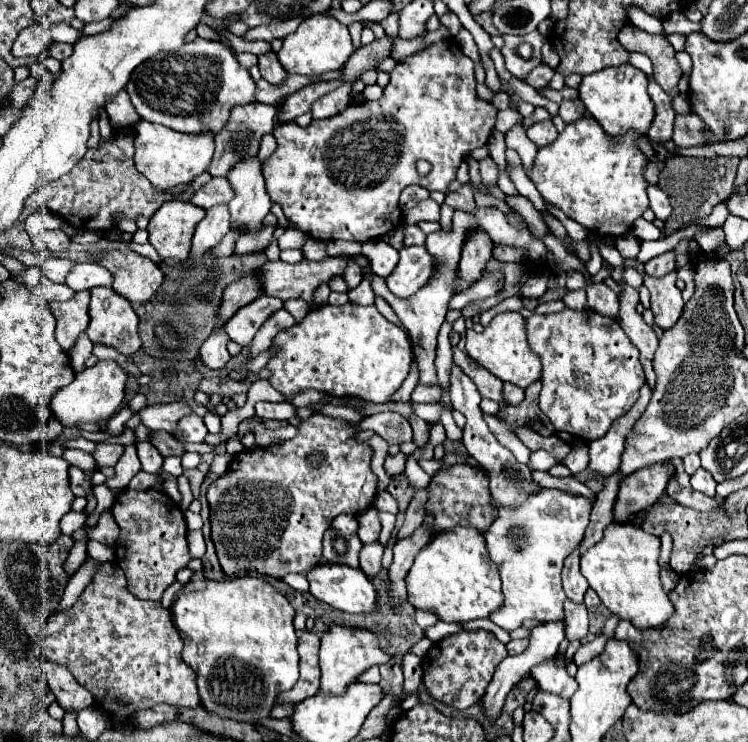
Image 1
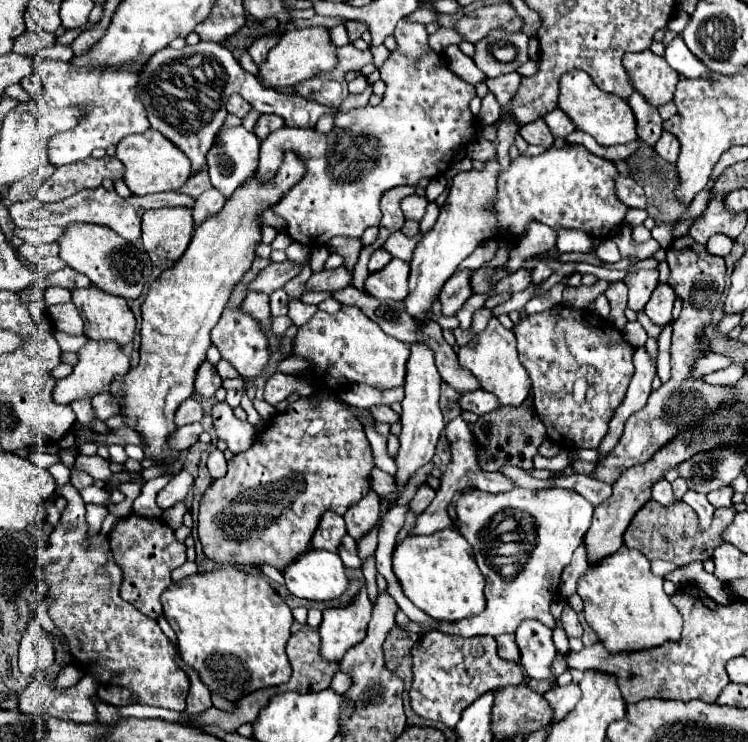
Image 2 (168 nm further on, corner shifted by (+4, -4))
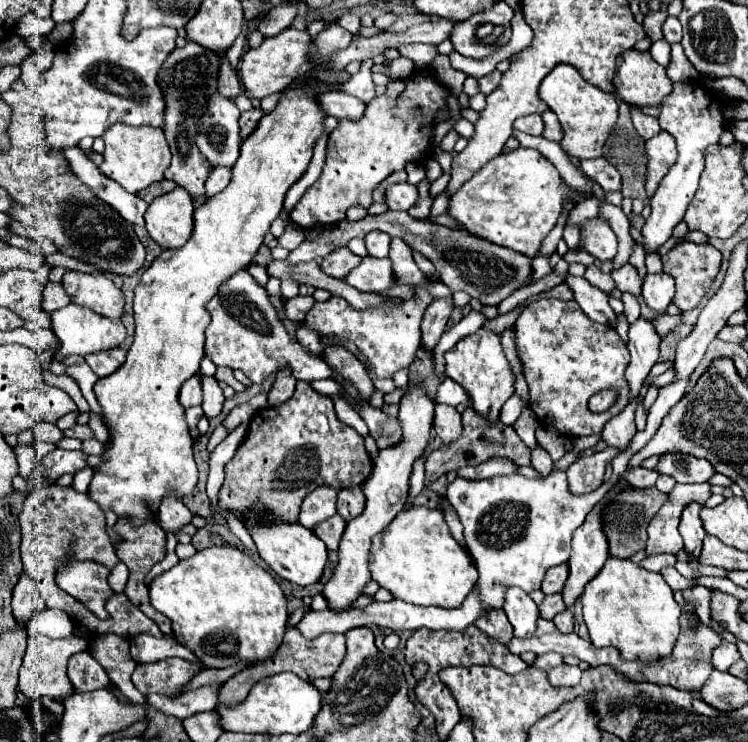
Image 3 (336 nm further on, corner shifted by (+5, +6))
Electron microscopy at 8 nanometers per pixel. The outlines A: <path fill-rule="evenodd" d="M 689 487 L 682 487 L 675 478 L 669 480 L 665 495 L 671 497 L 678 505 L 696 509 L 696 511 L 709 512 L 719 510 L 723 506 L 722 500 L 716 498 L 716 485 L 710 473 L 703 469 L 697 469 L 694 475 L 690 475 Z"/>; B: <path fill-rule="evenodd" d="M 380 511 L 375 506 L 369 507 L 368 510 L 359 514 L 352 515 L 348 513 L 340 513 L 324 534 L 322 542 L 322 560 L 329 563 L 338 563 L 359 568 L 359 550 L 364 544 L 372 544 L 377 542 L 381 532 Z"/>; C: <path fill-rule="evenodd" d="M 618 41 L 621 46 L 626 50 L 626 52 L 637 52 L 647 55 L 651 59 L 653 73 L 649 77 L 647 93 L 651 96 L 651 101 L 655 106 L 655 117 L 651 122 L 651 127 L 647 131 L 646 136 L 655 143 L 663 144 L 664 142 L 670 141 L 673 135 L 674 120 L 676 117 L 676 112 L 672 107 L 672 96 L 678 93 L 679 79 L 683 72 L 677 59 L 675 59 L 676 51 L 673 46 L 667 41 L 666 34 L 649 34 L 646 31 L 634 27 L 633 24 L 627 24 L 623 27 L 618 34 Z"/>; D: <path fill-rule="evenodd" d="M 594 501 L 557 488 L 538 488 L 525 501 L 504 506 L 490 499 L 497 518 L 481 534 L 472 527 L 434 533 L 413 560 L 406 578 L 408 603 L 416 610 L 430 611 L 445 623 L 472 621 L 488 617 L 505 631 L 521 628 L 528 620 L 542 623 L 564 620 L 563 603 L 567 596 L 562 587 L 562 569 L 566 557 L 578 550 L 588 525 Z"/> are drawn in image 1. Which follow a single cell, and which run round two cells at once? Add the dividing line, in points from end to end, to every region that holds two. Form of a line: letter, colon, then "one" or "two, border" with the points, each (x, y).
A: two, border (689, 486), (699, 492), (715, 497)
B: two, border (356, 515), (358, 525), (356, 534), (364, 543)
C: two, border (651, 76), (661, 87), (671, 96)
D: two, border (483, 534), (487, 554), (498, 568), (503, 598), (502, 605), (490, 617)

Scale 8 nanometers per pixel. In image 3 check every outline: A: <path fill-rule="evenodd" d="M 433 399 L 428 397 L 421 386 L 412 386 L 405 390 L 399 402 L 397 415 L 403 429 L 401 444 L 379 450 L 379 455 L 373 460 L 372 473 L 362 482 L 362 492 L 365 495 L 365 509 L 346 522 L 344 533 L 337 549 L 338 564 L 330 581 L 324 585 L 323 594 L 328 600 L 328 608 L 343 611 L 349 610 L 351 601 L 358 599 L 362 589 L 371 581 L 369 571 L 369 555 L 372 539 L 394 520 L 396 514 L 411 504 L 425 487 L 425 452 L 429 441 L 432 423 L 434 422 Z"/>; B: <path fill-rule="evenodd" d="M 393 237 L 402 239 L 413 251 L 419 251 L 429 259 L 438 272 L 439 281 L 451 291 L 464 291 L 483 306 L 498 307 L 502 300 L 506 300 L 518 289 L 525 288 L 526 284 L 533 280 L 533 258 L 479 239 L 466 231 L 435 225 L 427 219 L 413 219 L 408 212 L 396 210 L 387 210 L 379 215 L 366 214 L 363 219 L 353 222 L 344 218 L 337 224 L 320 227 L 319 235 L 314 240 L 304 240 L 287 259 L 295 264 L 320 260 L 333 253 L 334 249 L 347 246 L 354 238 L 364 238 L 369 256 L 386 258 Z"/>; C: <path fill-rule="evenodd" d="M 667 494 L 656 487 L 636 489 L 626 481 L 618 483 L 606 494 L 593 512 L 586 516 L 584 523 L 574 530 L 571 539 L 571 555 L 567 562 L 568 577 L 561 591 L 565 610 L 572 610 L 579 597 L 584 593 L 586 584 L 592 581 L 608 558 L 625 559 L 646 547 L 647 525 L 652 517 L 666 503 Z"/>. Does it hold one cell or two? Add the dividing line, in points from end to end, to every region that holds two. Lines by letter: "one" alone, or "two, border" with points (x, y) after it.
A: two, border (422, 456), (420, 455), (412, 463), (411, 475), (408, 479), (407, 503)
B: two, border (362, 237), (370, 230), (376, 229), (385, 232), (390, 238)
C: two, border (628, 487), (625, 486), (619, 490), (601, 509), (601, 531), (606, 539), (609, 557)

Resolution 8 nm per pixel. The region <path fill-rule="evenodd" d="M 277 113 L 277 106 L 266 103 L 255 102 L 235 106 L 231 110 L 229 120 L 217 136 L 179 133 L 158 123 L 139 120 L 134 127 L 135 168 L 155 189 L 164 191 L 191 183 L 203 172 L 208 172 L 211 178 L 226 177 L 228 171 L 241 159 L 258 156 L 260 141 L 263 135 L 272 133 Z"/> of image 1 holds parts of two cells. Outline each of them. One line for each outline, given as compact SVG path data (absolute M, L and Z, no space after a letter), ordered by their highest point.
M248 103L246 105L235 106L231 110L229 120L224 124L221 132L214 136L215 151L211 160L208 173L211 178L226 177L231 168L244 158L254 158L258 156L260 141L266 133L272 133L276 125L278 107L266 103Z
M144 120L137 121L134 127L135 168L155 189L168 191L172 187L193 182L198 175L208 172L214 151L215 140L212 134L179 133L164 125Z

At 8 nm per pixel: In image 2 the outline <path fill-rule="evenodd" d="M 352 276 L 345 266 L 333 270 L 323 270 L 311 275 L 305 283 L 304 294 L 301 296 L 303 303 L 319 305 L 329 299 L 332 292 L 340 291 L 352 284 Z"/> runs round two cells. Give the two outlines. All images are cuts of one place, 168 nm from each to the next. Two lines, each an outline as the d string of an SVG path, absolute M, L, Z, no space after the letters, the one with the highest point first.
M345 266L333 270L323 270L311 275L305 283L304 292L340 291L352 284L352 276Z
M322 291L322 292L304 292L301 296L301 301L303 303L313 304L313 305L319 305L319 303L322 303L322 301L325 301L329 299L332 296L332 292L330 291Z

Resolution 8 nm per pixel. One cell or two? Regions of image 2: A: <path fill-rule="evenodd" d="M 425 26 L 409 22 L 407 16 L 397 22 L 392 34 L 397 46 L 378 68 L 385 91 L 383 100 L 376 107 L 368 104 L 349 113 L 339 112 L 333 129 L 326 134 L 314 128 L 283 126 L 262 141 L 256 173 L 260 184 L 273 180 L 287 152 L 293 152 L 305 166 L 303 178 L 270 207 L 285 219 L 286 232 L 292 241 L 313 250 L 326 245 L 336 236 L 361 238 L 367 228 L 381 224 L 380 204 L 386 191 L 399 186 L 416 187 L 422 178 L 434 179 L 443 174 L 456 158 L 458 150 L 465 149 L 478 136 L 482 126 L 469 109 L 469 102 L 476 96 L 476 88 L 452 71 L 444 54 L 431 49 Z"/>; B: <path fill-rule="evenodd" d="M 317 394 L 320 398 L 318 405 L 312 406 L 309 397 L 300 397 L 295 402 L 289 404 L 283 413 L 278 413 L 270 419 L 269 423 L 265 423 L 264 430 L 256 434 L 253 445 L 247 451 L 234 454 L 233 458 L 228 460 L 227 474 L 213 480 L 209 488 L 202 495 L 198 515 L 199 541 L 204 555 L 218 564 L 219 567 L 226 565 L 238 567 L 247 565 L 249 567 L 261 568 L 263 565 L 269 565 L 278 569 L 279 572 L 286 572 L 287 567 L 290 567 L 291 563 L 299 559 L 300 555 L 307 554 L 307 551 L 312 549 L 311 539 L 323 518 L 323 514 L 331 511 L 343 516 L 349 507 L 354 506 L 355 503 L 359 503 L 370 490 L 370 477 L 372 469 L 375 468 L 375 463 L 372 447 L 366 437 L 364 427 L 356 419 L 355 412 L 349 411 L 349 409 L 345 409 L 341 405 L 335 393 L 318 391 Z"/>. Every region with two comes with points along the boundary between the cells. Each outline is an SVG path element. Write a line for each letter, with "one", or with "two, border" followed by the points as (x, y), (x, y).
A: one
B: one

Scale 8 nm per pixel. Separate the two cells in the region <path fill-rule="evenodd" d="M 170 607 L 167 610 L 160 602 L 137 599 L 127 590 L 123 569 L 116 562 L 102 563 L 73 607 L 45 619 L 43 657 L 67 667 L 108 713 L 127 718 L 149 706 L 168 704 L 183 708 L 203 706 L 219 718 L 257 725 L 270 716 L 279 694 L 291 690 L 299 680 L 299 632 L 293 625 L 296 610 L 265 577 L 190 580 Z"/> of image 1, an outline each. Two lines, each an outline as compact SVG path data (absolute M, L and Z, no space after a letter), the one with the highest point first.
M105 562L97 566L91 583L81 592L75 605L65 611L60 611L60 613L52 614L50 618L45 619L45 625L43 625L42 629L43 628L47 631L47 635L44 635L44 632L42 635L44 644L43 657L50 659L52 663L59 664L59 666L67 667L67 670L71 671L71 674L75 676L77 682L94 695L95 702L112 715L118 714L119 716L123 715L130 718L135 712L146 710L149 706L156 706L158 704L168 704L183 708L196 708L201 704L196 683L196 673L195 670L191 669L191 667L187 665L187 662L182 659L184 644L178 633L178 629L173 623L170 610L163 608L160 602L137 599L137 597L131 595L130 590L127 590L127 580L123 569L121 569L116 562Z
M238 575L232 578L225 578L221 581L210 579L190 580L183 585L183 589L177 593L173 603L170 605L170 612L173 623L178 629L178 633L183 640L182 659L187 662L191 669L195 670L196 683L201 700L200 706L207 709L211 714L219 718L232 719L235 722L247 722L258 724L263 718L269 717L271 709L277 704L279 694L291 690L297 680L299 680L299 655L297 654L298 634L294 627L296 610L289 602L288 598L282 595L265 577Z

